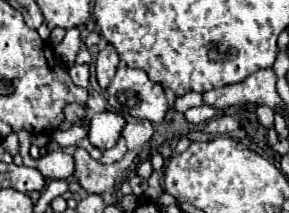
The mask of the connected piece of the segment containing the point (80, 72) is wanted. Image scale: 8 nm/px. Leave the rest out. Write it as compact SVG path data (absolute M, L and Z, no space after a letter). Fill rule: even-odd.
M75 65L69 69L69 75L75 85L89 87L89 65Z

